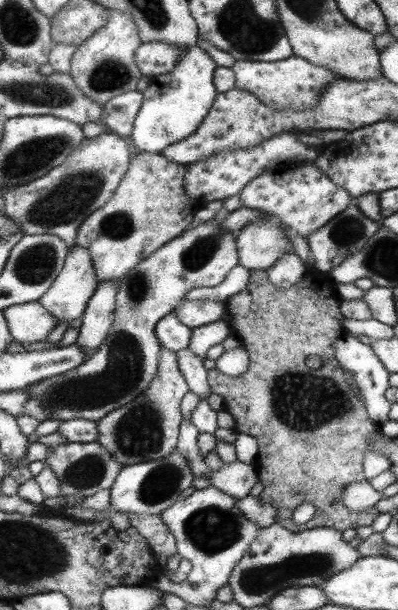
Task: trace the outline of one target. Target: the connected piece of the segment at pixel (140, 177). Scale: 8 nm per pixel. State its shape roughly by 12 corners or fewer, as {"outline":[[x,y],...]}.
{"outline":[[139,152],[77,226],[98,283],[189,228],[184,166]]}

